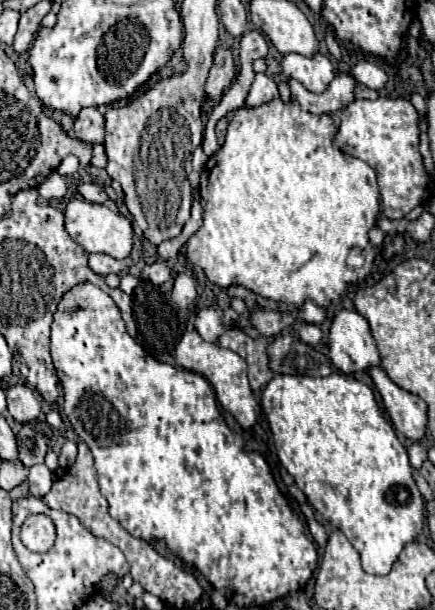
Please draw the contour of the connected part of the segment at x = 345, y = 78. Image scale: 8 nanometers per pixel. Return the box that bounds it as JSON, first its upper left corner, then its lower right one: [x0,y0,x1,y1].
[288,74,356,114]

